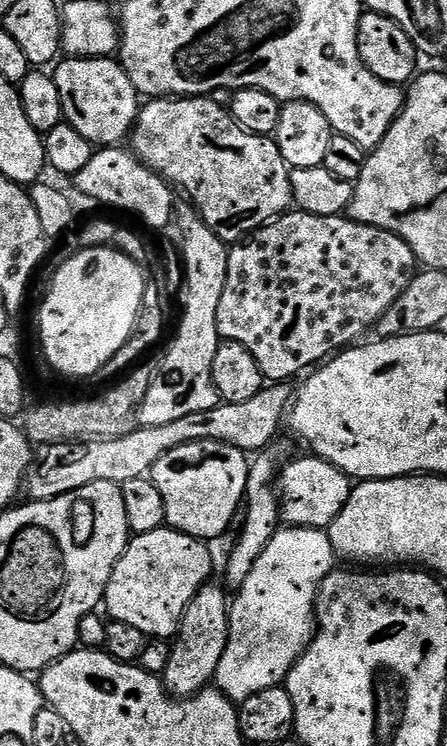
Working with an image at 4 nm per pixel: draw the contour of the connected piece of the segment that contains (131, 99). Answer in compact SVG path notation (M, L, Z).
M64 58L55 65L54 79L58 86L58 94L62 98L64 120L82 134L94 146L116 146L129 139L136 126L136 118L142 107L142 97L136 87L130 82L126 70L115 59L101 58L99 60L78 60Z

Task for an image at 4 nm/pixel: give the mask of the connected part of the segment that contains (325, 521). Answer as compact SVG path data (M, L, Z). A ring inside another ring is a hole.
M308 454L305 460L296 460L293 464L285 463L278 477L283 523L294 528L327 529L338 518L342 506L346 506L353 487L353 481L342 469L315 454Z

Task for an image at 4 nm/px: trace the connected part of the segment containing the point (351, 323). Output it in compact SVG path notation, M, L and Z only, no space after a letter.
M292 210L273 220L272 223L264 225L263 228L259 228L257 232L252 233L243 242L236 242L231 245L228 253L226 286L222 290L222 298L218 302L218 318L216 319L218 334L221 341L238 342L242 346L246 346L246 350L250 350L250 354L254 354L254 362L258 362L258 366L262 370L265 381L288 382L291 381L291 376L315 369L317 365L327 361L333 354L355 345L357 341L364 338L359 338L359 336L364 336L367 332L371 333L382 318L382 314L386 314L386 310L390 310L390 306L394 306L394 302L398 302L398 298L402 298L406 286L410 286L410 282L416 277L417 271L418 261L414 250L410 250L407 242L402 237L395 236L392 232L363 224L344 214L319 216L318 214Z

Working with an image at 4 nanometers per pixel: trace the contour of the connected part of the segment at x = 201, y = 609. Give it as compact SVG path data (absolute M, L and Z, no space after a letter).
M209 582L198 590L198 594L186 610L184 621L180 624L178 639L170 654L170 666L166 666L162 677L165 689L173 697L187 698L209 687L216 679L222 654L226 654L230 596L227 596L229 593L219 583L217 584Z

